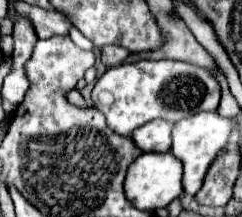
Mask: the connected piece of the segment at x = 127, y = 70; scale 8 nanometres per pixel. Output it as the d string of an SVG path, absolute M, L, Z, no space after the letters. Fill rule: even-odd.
M140 59L136 63L122 63L118 67L106 69L92 89L92 101L94 109L104 113L112 131L118 135L130 135L134 129L158 117L176 123L200 111L216 111L220 103L220 87L208 69L196 67L192 63Z

